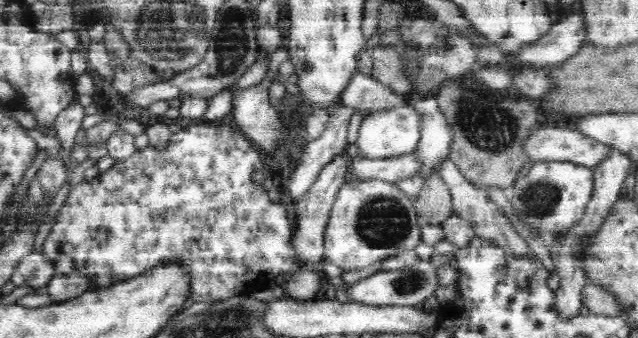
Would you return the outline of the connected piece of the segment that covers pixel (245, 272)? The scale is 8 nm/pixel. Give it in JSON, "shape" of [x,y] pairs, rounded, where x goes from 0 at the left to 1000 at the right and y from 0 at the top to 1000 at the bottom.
{"shape":[[[312,367],[285,376],[268,402],[263,438],[257,450],[248,453],[245,444],[229,435],[223,447],[210,453],[204,473],[182,482],[171,506],[154,518],[144,538],[132,533],[113,553],[111,571],[91,630],[89,660],[67,722],[66,746],[78,769],[91,769],[97,751],[107,751],[118,781],[118,799],[139,817],[147,831],[147,843],[154,843],[154,852],[179,846],[179,840],[224,814],[232,796],[257,784],[277,757],[306,811],[303,817],[306,825],[303,828],[301,888],[307,896],[345,893],[397,858],[414,858],[428,843],[437,811],[451,817],[467,805],[464,754],[469,757],[469,751],[459,725],[461,680],[455,675],[450,624],[440,604],[428,604],[411,550],[400,547],[395,536],[398,509],[412,506],[414,485],[409,464],[409,456],[398,444],[397,420],[378,388],[367,385],[361,373]]]}

